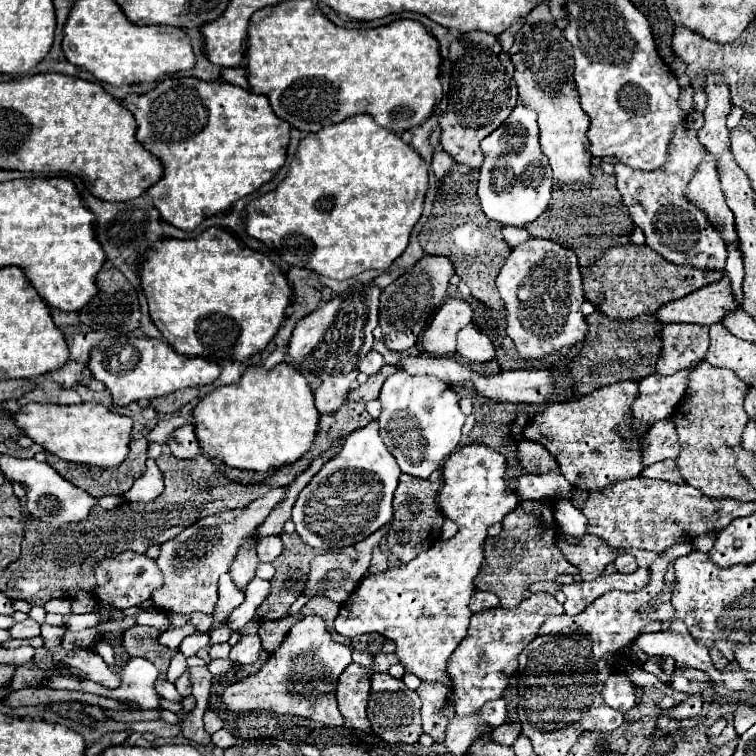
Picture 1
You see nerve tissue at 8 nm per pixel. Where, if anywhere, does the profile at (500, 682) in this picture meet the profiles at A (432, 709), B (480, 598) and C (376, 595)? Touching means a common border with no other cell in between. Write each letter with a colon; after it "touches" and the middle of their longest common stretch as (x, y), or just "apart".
A: touches (453, 699)
B: touches (485, 610)
C: touches (455, 649)

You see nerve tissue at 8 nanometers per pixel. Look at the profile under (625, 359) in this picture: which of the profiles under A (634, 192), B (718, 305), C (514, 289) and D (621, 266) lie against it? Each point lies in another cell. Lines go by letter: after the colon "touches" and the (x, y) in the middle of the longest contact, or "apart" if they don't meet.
A: apart
B: touches (659, 319)
C: touches (587, 331)
D: touches (623, 319)

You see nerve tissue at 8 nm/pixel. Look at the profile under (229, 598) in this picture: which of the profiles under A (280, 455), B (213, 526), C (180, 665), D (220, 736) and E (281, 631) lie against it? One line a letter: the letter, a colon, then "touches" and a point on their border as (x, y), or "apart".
A: apart
B: touches (217, 592)
C: apart
D: apart
E: apart

